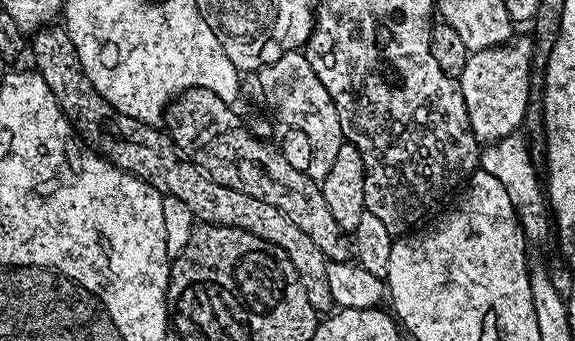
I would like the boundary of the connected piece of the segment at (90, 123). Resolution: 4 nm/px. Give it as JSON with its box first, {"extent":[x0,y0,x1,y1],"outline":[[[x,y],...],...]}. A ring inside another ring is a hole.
{"extent":[30,25,334,313],"outline":[[[53,25],[37,31],[30,39],[30,55],[31,51],[32,59],[36,62],[35,74],[42,81],[46,81],[46,85],[50,85],[50,93],[54,93],[69,124],[74,125],[75,130],[76,127],[80,130],[79,138],[91,150],[113,163],[119,171],[129,171],[132,175],[137,175],[143,183],[149,183],[160,192],[161,196],[178,197],[178,201],[183,201],[188,206],[193,219],[212,223],[216,227],[241,227],[243,231],[282,248],[286,257],[290,257],[294,269],[298,269],[298,277],[302,281],[302,289],[306,289],[306,297],[310,297],[310,305],[314,305],[317,313],[333,310],[334,304],[327,280],[327,265],[330,261],[324,256],[322,249],[314,245],[313,239],[302,233],[302,229],[298,229],[294,219],[283,215],[264,199],[238,193],[238,189],[230,189],[214,182],[176,150],[167,130],[144,124],[134,117],[124,116],[111,107],[84,75],[78,51],[64,25]]]}

